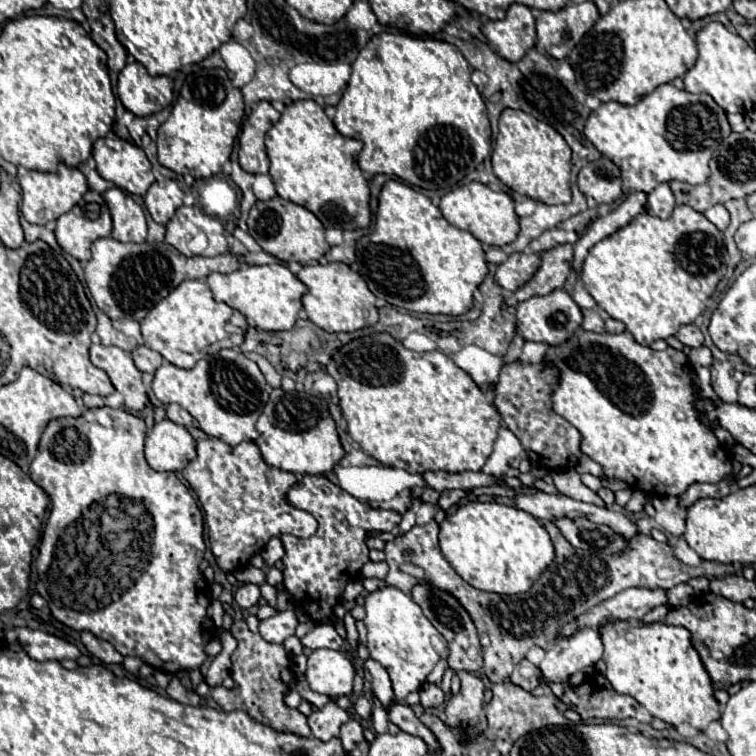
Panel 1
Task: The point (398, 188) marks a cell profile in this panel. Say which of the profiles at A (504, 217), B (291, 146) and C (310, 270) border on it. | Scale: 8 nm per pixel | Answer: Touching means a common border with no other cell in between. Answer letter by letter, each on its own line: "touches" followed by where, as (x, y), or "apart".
A: touches (459, 228)
B: touches (371, 225)
C: touches (367, 285)

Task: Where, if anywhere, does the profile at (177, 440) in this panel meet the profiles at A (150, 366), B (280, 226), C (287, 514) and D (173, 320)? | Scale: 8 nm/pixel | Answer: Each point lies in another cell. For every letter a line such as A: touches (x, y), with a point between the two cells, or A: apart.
A: apart
B: apart
C: touches (194, 458)
D: apart

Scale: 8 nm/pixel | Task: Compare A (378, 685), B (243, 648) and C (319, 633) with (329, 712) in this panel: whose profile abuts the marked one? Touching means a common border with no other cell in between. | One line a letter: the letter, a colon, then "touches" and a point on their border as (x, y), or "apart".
A: apart
B: touches (308, 725)
C: apart

